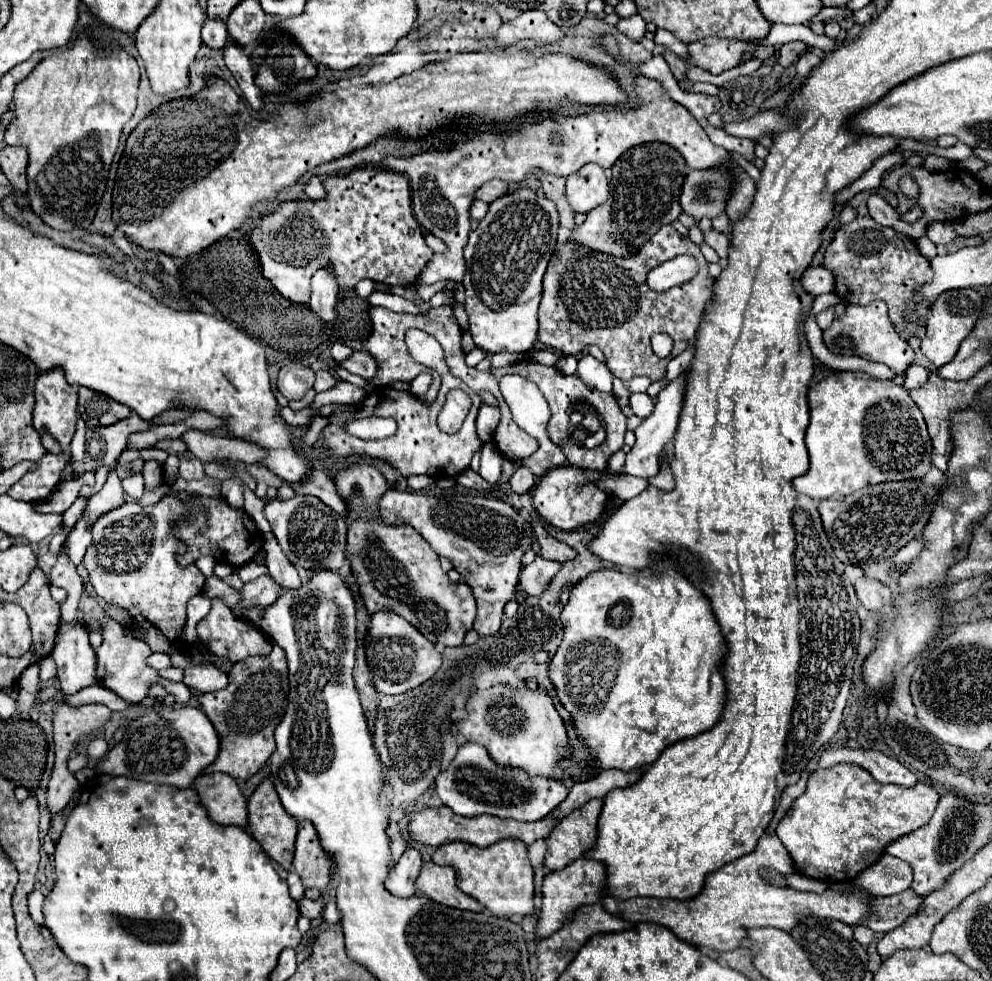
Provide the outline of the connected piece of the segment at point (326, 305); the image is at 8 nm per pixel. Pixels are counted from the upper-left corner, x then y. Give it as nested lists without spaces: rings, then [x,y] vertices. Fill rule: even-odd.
[[[328,269],[316,271],[312,277],[312,299],[310,299],[310,307],[324,317],[324,321],[332,323],[338,315],[336,315],[336,281],[332,279],[332,273],[328,273]]]

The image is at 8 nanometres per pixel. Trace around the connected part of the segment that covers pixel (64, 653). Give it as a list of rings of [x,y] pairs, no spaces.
[[[60,623],[52,659],[56,661],[60,691],[64,695],[78,693],[96,683],[96,657],[88,643],[88,629],[84,625]]]

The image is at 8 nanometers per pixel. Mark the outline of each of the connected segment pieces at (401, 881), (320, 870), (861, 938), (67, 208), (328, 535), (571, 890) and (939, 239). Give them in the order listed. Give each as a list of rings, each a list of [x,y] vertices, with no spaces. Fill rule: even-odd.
[[[408,847],[400,857],[398,865],[388,873],[384,887],[396,897],[416,895],[416,877],[422,869],[422,857],[414,847]]]
[[[300,821],[294,853],[294,871],[300,875],[304,887],[326,889],[332,877],[332,857],[322,849],[318,831],[312,821]]]
[[[856,925],[856,927],[854,927],[854,939],[856,939],[862,947],[868,947],[870,941],[874,939],[874,933],[872,933],[866,925]]]
[[[82,33],[72,49],[60,51],[42,63],[16,85],[14,91],[14,117],[6,129],[4,141],[8,145],[22,145],[28,149],[28,199],[32,211],[52,229],[88,231],[96,215],[98,203],[106,189],[108,171],[112,157],[118,149],[118,141],[124,125],[130,121],[136,109],[136,91],[138,91],[138,65],[124,51],[114,49],[108,57],[98,57],[92,49],[92,39]]]
[[[296,495],[288,501],[270,501],[264,509],[266,519],[272,525],[272,533],[282,547],[284,555],[290,559],[294,567],[302,567],[310,573],[326,569],[340,571],[346,559],[346,533],[348,523],[336,511],[328,509],[318,497],[312,495]]]
[[[584,857],[572,861],[562,871],[548,873],[542,883],[542,911],[540,911],[538,925],[536,925],[536,939],[550,937],[558,929],[562,929],[564,923],[568,923],[574,917],[578,907],[596,903],[604,893],[604,889],[602,889],[604,877],[606,877],[604,865],[600,865],[598,861],[592,861],[592,859],[584,859]]]
[[[938,221],[928,227],[926,235],[928,235],[930,241],[936,243],[936,245],[946,245],[946,243],[950,243],[954,237],[958,237],[958,233],[954,231],[952,223],[938,223]]]

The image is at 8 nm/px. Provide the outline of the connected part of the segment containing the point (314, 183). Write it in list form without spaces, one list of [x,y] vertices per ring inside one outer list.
[[[312,177],[306,187],[304,187],[304,193],[310,197],[310,199],[322,199],[324,197],[324,187],[322,187],[322,181],[318,177]]]

